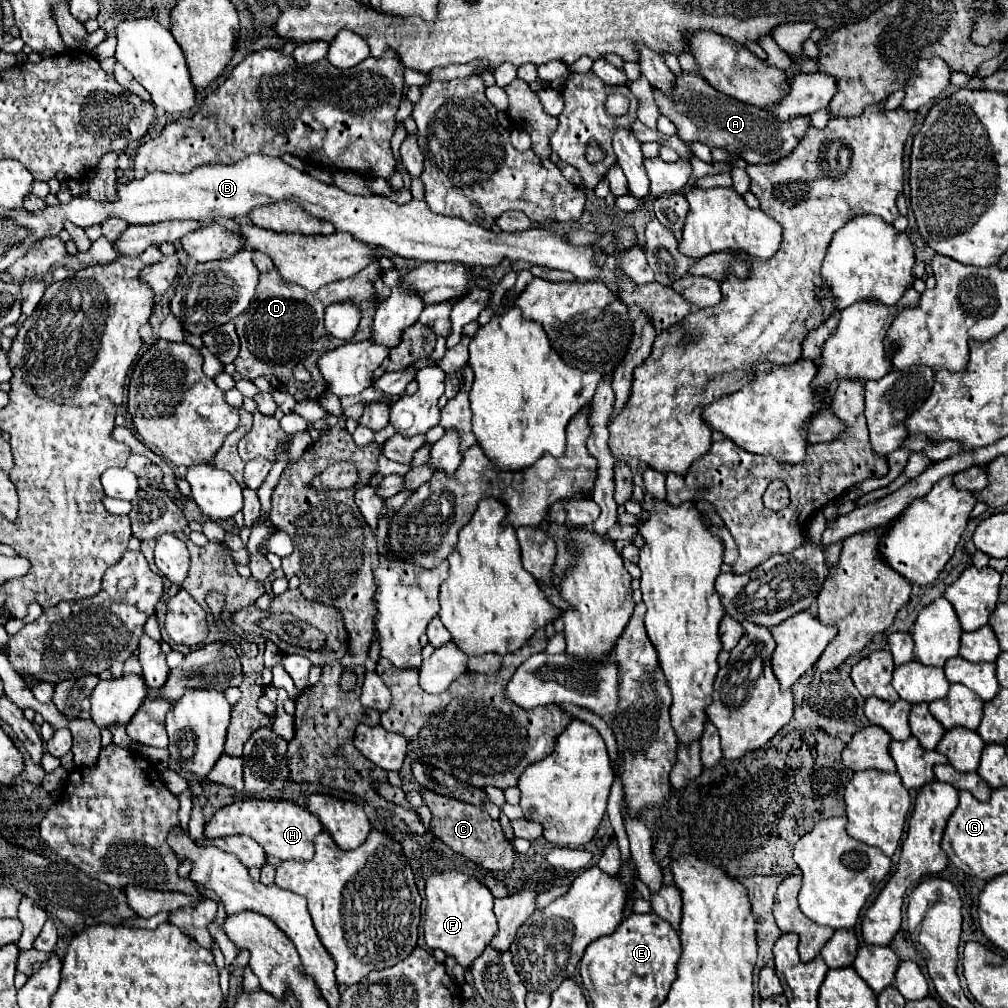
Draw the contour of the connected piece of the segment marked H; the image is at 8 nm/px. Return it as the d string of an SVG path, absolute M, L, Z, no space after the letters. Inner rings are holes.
M242 800L234 802L226 808L220 808L214 818L206 824L204 836L206 838L222 838L222 836L234 836L244 834L254 838L268 856L274 856L278 860L296 860L306 862L314 856L314 836L320 834L324 828L320 820L310 814L306 808L300 808L292 802L284 800Z

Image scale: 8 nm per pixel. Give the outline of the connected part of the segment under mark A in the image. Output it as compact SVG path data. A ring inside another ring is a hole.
M684 72L676 76L674 92L664 94L662 90L652 88L656 106L662 116L676 124L678 136L686 142L700 140L710 148L726 148L726 152L742 158L746 152L752 152L752 164L766 164L772 160L780 160L788 156L800 142L802 134L808 130L810 122L804 116L792 118L788 122L778 122L762 108L744 104L736 98L730 98L718 90L714 90L704 78Z

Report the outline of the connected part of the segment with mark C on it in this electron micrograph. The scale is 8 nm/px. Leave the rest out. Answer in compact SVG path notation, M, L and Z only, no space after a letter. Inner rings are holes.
M420 790L420 794L432 812L430 830L438 840L442 840L458 854L478 862L480 866L484 866L488 870L512 870L514 848L512 848L510 840L504 836L498 820L492 820L482 808L460 802L456 798L442 796L442 794L436 794L432 790Z

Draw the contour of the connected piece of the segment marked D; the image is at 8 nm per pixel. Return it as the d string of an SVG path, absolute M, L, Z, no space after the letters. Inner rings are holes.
M374 260L370 266L360 270L356 276L332 282L316 292L308 292L302 286L284 282L276 270L260 274L256 296L254 296L250 308L244 314L236 316L236 320L234 320L238 338L242 344L240 354L234 360L236 370L246 380L254 380L258 376L264 376L274 388L278 388L280 392L296 396L296 400L310 398L310 392L316 394L314 388L306 388L306 384L296 382L292 376L292 368L296 362L302 362L310 354L312 344L324 336L324 308L332 302L352 300L362 310L362 320L360 320L358 332L354 336L354 342L368 340L374 312L376 312L378 304L382 302L382 294L380 294L378 284L380 284L380 288L388 288L382 282L382 268L380 268L378 260ZM274 352L276 352L276 364L274 364Z

